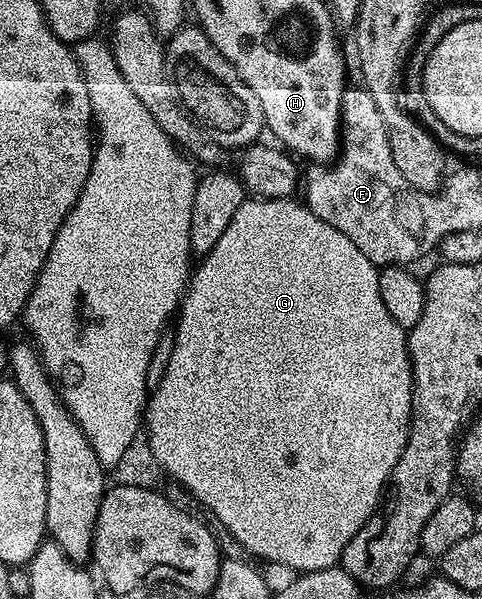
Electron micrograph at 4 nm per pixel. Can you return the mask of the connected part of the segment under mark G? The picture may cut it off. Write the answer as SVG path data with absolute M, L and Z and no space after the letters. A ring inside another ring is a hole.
M87 41L76 50L82 77L88 84L90 112L96 127L94 159L88 172L88 182L84 184L64 224L60 224L60 232L56 232L56 240L52 240L52 248L26 301L24 323L27 332L31 334L29 337L33 345L37 346L44 368L58 387L58 395L62 397L68 412L72 412L77 422L84 423L84 436L88 436L103 467L114 468L120 464L121 456L140 434L138 429L142 426L142 413L146 410L148 397L148 360L152 360L158 338L167 329L170 298L180 297L187 288L178 314L178 326L173 331L174 346L172 360L168 360L168 372L164 372L164 380L160 380L157 390L152 394L154 403L146 410L146 418L150 421L148 441L156 460L167 475L170 473L188 493L194 494L200 505L207 506L218 517L217 525L228 528L228 532L232 532L232 536L236 536L236 540L240 540L240 544L251 555L255 554L266 562L275 562L278 566L294 570L290 572L323 570L333 566L341 559L348 540L356 536L365 522L375 517L384 498L384 487L389 483L396 460L400 460L400 452L404 452L410 431L414 381L410 353L406 347L407 331L396 324L392 316L388 316L388 308L384 308L384 300L380 300L379 267L368 260L368 256L364 256L364 252L360 252L360 248L356 248L356 244L352 244L344 232L336 232L332 224L324 224L324 220L320 220L320 216L316 216L301 201L294 198L254 196L236 208L236 216L232 216L232 224L228 224L224 236L216 240L216 248L204 255L199 261L202 263L198 268L195 267L190 277L182 274L184 278L178 278L168 274L160 278L158 274L164 274L164 270L158 272L158 250L166 252L176 244L190 244L188 232L191 228L191 202L194 199L196 174L190 171L191 163L183 157L179 147L170 141L160 124L152 120L152 112L148 112L148 108L144 108L144 104L140 104L139 98L132 93L132 88L128 88L120 68L116 68L114 51L109 45L102 43L101 46L94 41ZM158 162L166 162L166 170L170 170L170 174L174 174L174 182L178 182L178 186L166 186L166 194L160 194L158 190Z

